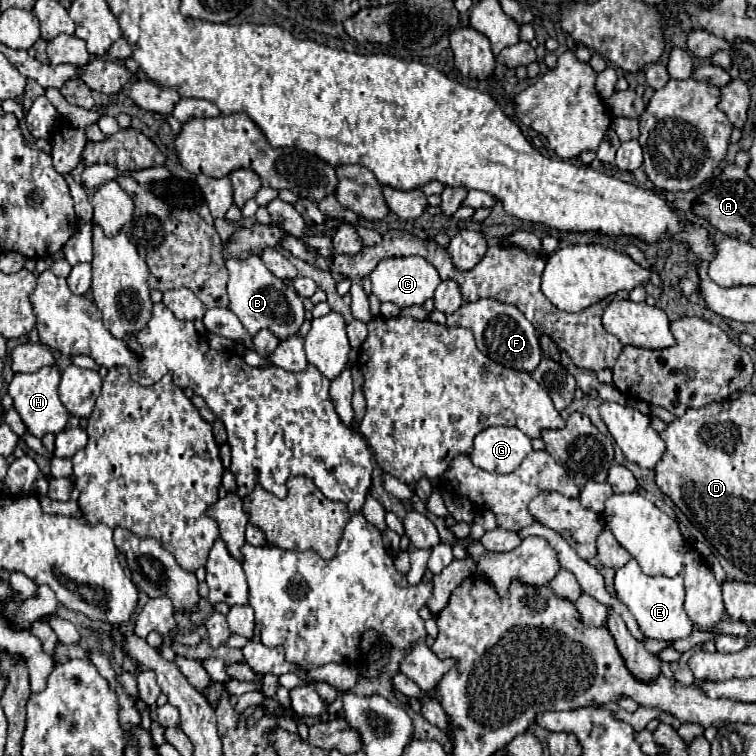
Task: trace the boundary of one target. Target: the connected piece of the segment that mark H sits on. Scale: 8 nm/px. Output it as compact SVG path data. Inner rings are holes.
M43 367L35 373L15 373L11 383L7 385L7 393L13 399L13 407L17 409L17 413L21 415L23 423L27 425L29 433L35 437L43 437L45 433L59 433L65 429L69 413L63 407L63 403L59 401L59 371L53 367Z

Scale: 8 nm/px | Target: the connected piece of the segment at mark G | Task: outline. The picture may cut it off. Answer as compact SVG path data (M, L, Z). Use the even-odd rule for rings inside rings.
M487 427L475 437L469 457L485 471L513 473L531 451L531 439L517 427Z

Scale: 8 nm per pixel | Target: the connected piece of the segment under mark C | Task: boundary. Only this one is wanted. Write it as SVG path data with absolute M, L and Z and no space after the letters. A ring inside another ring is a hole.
M389 257L383 259L373 271L371 271L371 283L373 283L373 295L383 303L391 301L395 305L409 307L409 305L423 305L427 299L433 297L437 285L441 283L437 269L425 261L423 257Z

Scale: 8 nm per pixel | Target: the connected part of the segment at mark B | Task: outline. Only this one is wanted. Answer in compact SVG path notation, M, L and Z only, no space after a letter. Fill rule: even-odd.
M249 257L249 259L227 259L225 261L229 271L229 309L239 317L243 327L255 335L261 329L269 329L275 333L279 341L283 337L293 337L299 333L303 321L305 321L305 307L303 299L297 295L297 291L287 285L283 279L275 277L261 261L261 257Z

